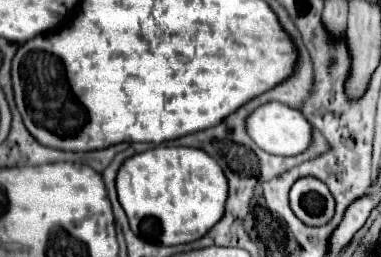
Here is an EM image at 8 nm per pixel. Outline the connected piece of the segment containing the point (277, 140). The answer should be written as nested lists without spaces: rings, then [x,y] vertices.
[[[269,102],[257,108],[249,116],[249,136],[257,146],[261,146],[265,152],[275,156],[297,156],[305,152],[313,142],[313,126],[311,122],[295,108],[289,108],[279,102]]]

